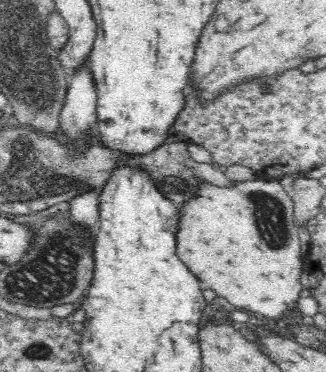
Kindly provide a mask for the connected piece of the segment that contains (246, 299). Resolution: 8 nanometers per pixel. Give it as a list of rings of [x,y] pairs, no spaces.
[[[263,178],[235,182],[233,189],[219,189],[201,184],[197,199],[185,204],[177,240],[177,256],[199,279],[203,290],[215,290],[217,296],[227,298],[235,308],[254,314],[261,321],[277,325],[289,314],[297,313],[297,302],[303,292],[301,274],[308,269],[308,261],[301,253],[301,238],[293,220],[293,200],[283,190],[278,179]]]

